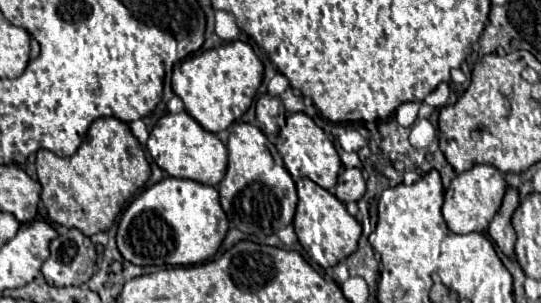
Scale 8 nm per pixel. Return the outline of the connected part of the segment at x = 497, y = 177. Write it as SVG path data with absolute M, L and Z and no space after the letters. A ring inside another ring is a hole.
M477 164L471 170L457 174L445 192L445 204L443 204L443 218L449 230L455 234L485 232L501 206L503 194L505 194L505 178L497 168L489 164Z

